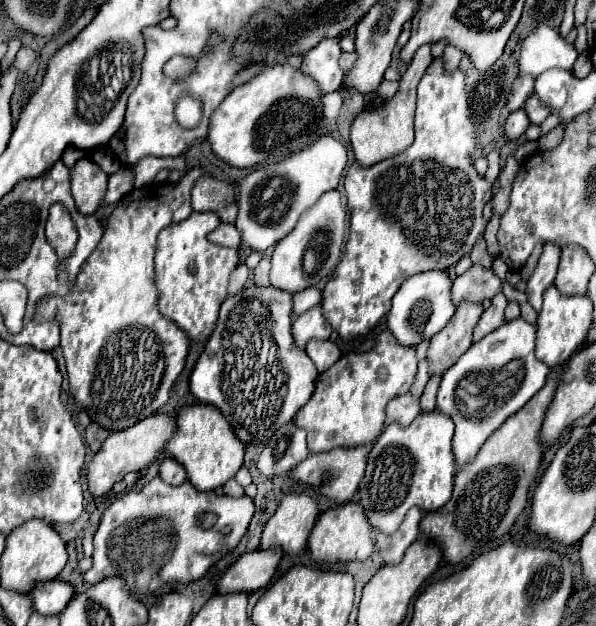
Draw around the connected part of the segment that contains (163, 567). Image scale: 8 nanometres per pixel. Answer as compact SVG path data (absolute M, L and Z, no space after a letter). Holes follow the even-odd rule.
M156 476L142 492L124 494L104 510L94 534L94 566L84 574L84 580L96 584L98 580L118 576L126 580L134 594L152 594L170 582L198 580L224 556L226 550L238 546L252 516L254 500L248 496L232 498L226 494L218 496L216 492L200 492L190 480L180 486L170 486ZM206 512L218 514L216 526L208 530L198 522L198 516ZM226 526L228 534L224 534Z

